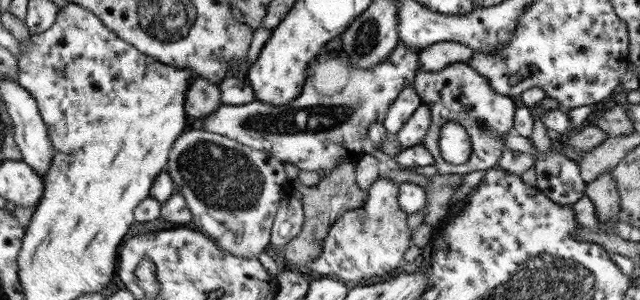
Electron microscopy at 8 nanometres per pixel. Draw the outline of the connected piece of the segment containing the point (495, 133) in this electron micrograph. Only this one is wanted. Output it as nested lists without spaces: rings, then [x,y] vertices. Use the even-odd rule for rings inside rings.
[[[453,62],[439,72],[418,70],[414,78],[414,85],[422,103],[427,104],[431,109],[431,124],[427,135],[425,135],[424,144],[431,152],[439,174],[466,175],[474,170],[487,170],[497,165],[507,149],[503,142],[503,136],[512,132],[513,126],[515,126],[513,118],[515,118],[515,110],[520,106],[517,99],[497,94],[485,76],[463,62]],[[447,121],[459,122],[470,136],[471,156],[465,164],[455,166],[455,164],[449,164],[441,156],[441,150],[439,150],[440,132],[441,127]]]

